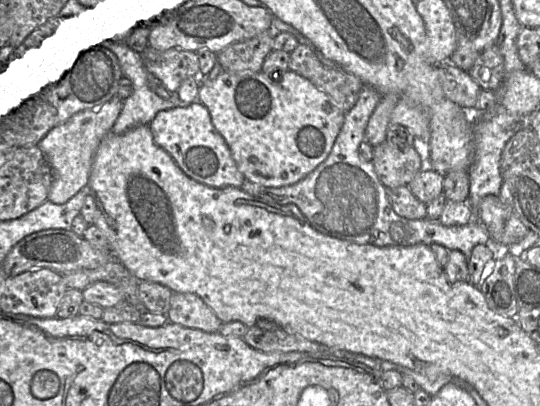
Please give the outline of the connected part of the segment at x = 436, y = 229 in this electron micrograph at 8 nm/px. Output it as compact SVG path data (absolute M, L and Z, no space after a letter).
M365 84L363 85L363 88L359 93L359 96L358 96L358 99L357 99L355 105L347 113L345 113L343 125L340 129L339 134L336 137L336 140L333 144L333 147L332 147L328 157L321 164L319 164L311 173L309 173L307 176L305 176L299 182L297 182L293 185L273 188L273 187L264 187L264 186L252 183L249 180L245 179L241 185L241 189L243 191L245 191L245 193L248 193L249 195L251 195L257 199L261 199L264 202L265 201L274 201L275 203L277 203L279 205L288 205L288 204L296 205L299 208L299 210L301 211L301 213L304 215L304 217L308 220L308 222L316 230L318 230L319 232L321 232L325 235L340 238L340 239L343 239L343 240L346 240L349 242L353 242L356 244L372 244L372 245L378 246L378 247L394 247L394 246L407 247L407 246L412 246L412 245L416 245L416 244L420 244L420 243L425 244L425 245L431 245L431 244L435 243L435 244L440 244L440 245L446 247L449 251L459 250L460 252L462 252L464 254L467 261L469 261L471 252L472 252L472 249L474 246L476 246L478 244L491 244L489 232L488 232L486 225L478 218L473 217L473 211L472 211L472 220L468 224L461 225L461 226L444 226L440 223L439 220L433 221L433 220L428 219L427 217L425 217L423 219L407 219L407 218L401 217L401 216L397 215L394 212L394 210L392 209L392 206L391 206L388 196L387 196L386 187L383 186L383 184L380 182L380 180L375 172L372 161L363 161L360 158L359 153L358 153L358 147L364 139L365 129L368 124L368 120L369 120L370 116L372 115L376 105L379 102L380 96L381 95L371 86L368 86Z

